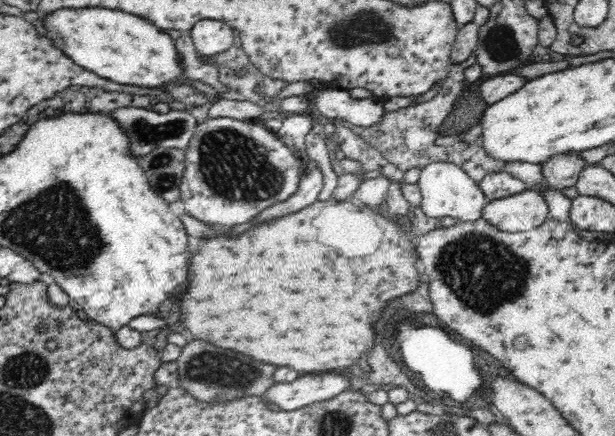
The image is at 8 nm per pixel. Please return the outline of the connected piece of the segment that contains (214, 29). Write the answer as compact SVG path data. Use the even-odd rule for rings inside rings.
M202 19L192 27L190 36L202 55L218 55L228 51L235 40L234 31L217 19Z

